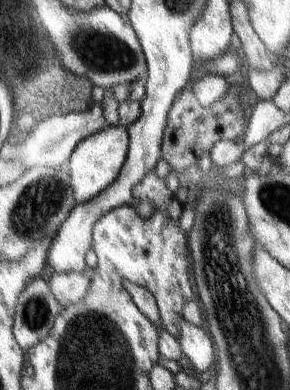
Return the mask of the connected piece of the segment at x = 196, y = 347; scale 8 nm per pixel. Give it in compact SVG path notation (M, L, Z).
M181 317L178 325L178 342L182 349L183 357L194 366L197 371L205 373L211 365L216 363L213 340L205 332Z

